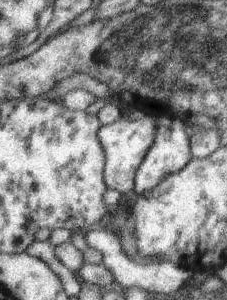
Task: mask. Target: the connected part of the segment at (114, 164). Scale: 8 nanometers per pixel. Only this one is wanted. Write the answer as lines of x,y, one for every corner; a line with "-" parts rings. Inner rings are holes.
147,114
142,120
119,118
113,124
100,125
98,139
104,150
104,179
107,189
117,190
123,196
129,190
134,190
134,176
154,143
156,126
151,114

